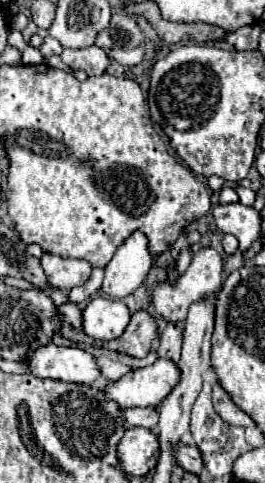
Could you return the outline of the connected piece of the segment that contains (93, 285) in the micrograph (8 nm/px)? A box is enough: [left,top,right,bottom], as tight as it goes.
[68,269,104,303]

